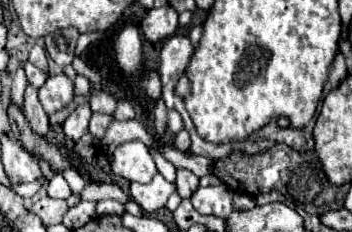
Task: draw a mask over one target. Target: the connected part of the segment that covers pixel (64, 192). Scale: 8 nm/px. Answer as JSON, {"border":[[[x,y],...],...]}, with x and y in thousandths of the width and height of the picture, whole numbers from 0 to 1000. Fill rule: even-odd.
{"border":[[[162,750],[162,759],[151,759],[145,776],[139,776],[139,810],[134,810],[134,836],[145,845],[145,853],[196,853],[202,845],[202,810],[196,810],[196,793],[185,784],[185,767],[173,759],[173,750]]]}

